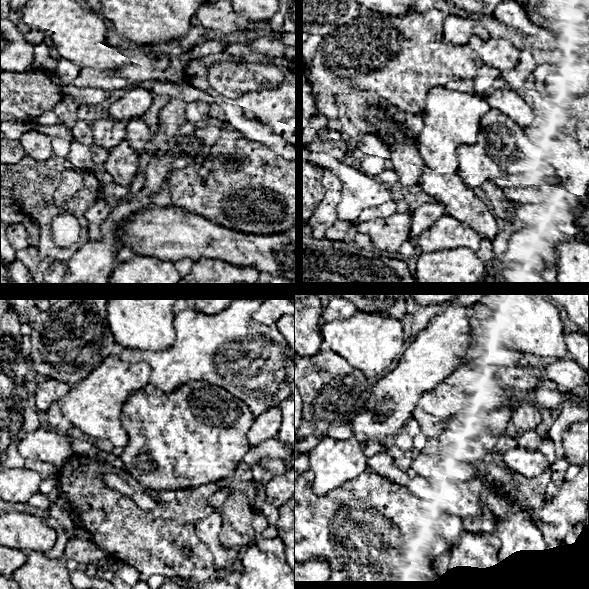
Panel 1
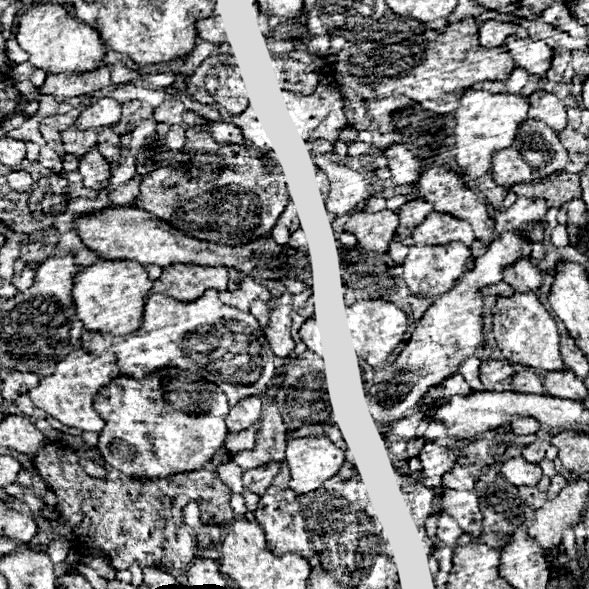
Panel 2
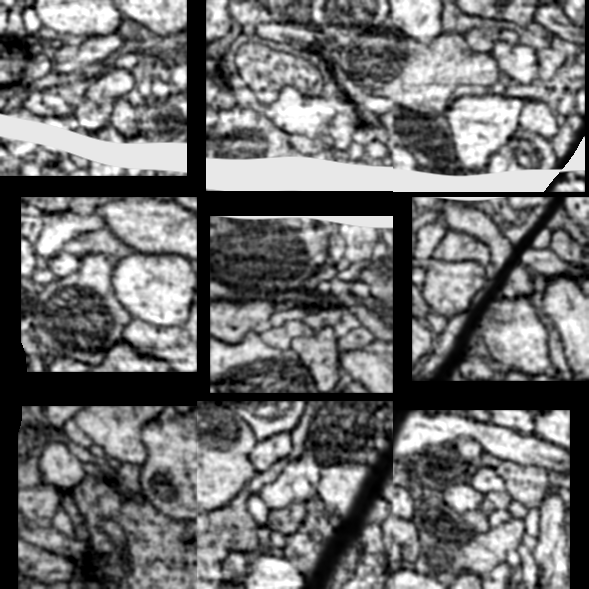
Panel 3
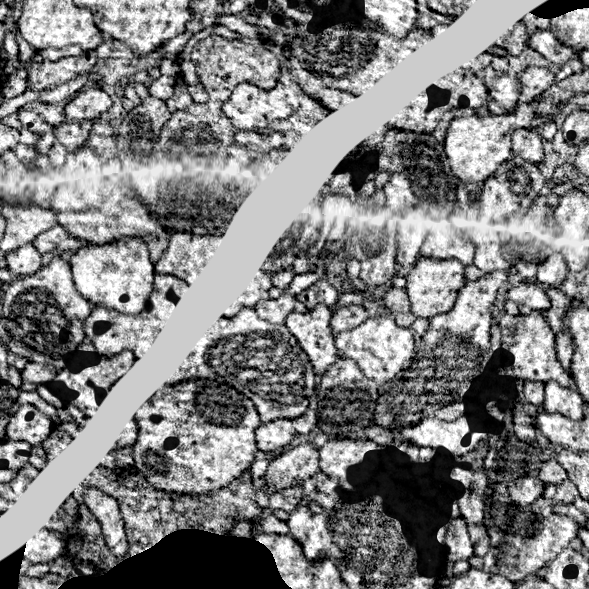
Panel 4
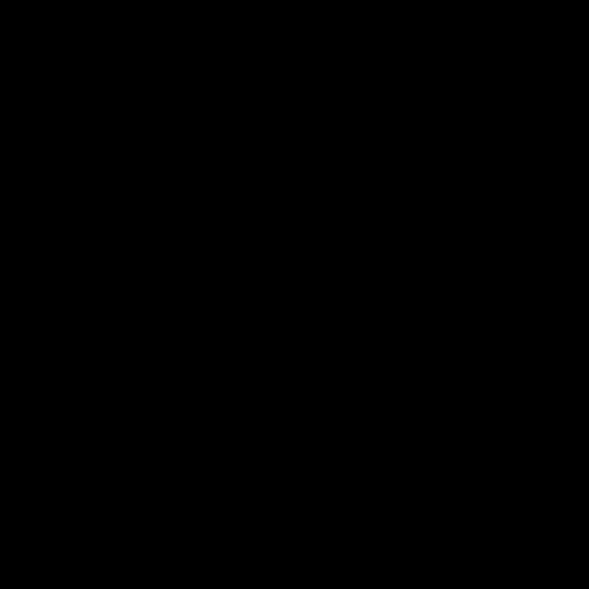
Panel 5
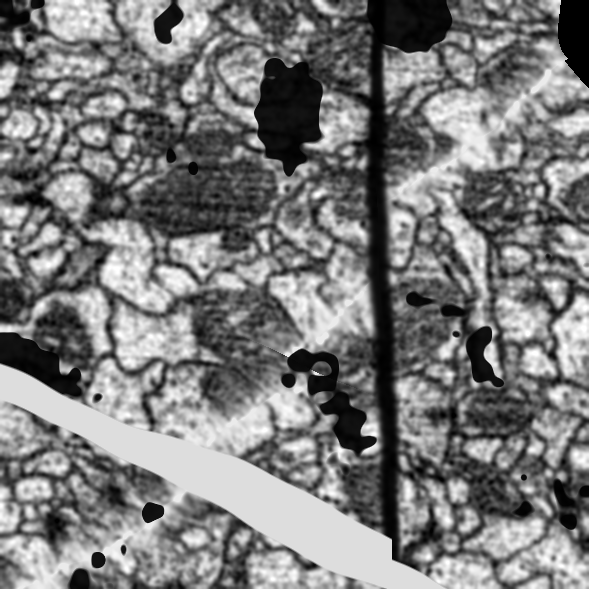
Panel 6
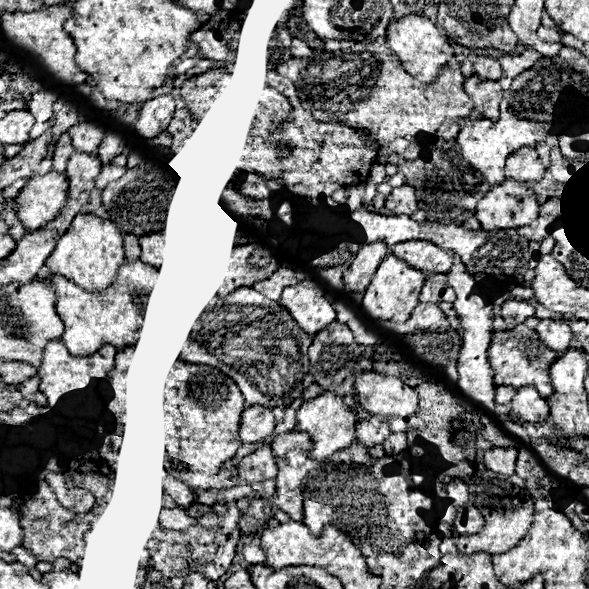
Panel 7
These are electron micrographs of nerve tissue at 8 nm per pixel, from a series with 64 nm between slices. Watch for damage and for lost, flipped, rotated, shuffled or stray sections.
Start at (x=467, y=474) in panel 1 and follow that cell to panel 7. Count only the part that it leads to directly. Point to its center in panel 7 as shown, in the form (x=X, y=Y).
(x=457, y=490)

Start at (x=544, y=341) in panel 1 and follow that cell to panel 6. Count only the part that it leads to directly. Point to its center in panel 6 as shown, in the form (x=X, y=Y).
(x=525, y=316)

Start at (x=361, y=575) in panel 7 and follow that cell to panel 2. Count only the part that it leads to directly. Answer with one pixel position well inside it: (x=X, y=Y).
(x=267, y=581)

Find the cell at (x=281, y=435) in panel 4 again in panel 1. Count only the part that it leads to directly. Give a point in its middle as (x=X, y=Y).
(x=267, y=427)

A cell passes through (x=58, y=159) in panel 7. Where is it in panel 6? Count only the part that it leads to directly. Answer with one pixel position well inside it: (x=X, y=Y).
(x=71, y=150)

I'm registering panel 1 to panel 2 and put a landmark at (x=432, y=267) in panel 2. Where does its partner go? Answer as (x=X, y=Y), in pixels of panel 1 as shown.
(x=440, y=273)

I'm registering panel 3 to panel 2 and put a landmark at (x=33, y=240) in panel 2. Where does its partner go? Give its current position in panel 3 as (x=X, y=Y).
(x=75, y=228)

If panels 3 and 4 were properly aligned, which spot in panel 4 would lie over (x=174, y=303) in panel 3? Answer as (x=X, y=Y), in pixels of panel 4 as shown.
(x=136, y=290)

